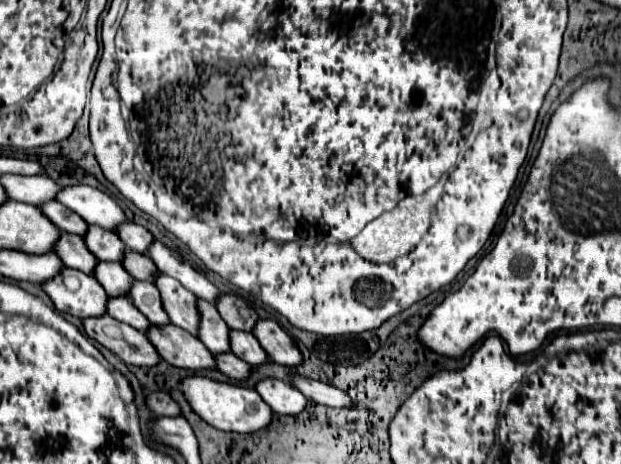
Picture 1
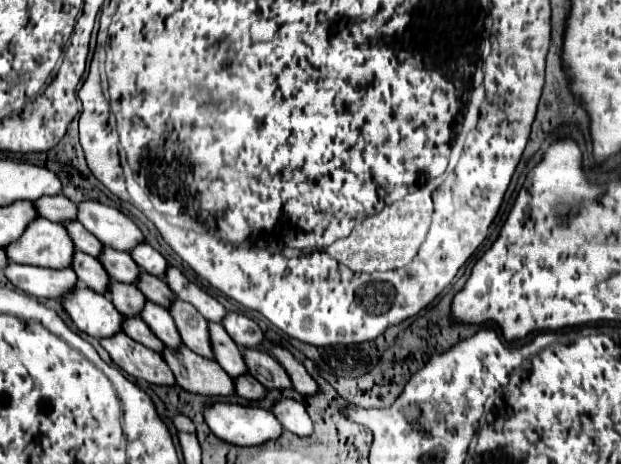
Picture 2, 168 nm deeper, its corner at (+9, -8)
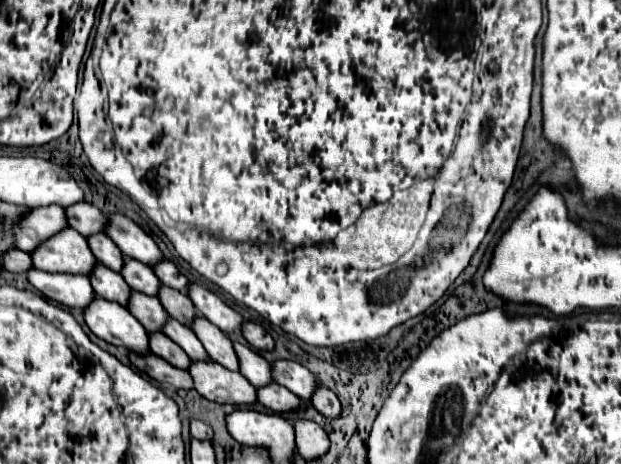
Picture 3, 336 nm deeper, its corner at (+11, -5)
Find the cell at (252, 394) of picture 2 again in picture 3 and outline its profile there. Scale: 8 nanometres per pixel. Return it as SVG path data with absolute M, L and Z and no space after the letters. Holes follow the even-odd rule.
M270 383L266 387L258 389L258 401L268 407L274 413L288 413L288 411L298 411L306 405L304 399L288 391L286 387L280 387L278 383Z

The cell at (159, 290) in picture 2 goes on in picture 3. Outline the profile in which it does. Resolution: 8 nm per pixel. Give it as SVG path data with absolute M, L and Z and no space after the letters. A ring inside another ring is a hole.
M160 287L158 299L164 305L164 309L168 311L168 315L172 319L184 323L186 327L190 327L192 321L196 319L196 307L186 293L180 293L180 291L170 289L170 287Z

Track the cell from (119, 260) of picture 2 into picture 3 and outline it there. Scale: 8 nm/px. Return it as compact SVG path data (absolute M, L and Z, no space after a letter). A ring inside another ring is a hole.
M126 257L122 277L128 281L128 285L134 291L140 291L140 293L150 295L150 297L158 297L158 289L162 283L156 277L152 267L144 267L144 263L136 263L136 259Z

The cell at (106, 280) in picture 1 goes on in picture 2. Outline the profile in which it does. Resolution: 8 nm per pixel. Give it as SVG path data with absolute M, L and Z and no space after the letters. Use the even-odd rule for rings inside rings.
M114 280L110 282L108 298L116 306L116 310L126 316L138 316L146 302L146 296L136 288L136 284L126 286L124 282L114 282Z

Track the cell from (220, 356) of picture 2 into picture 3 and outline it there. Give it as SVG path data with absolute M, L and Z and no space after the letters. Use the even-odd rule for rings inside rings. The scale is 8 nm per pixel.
M234 343L234 347L240 359L240 371L254 387L266 387L268 383L272 383L272 363L270 361L266 361L262 355L258 355L246 345Z

